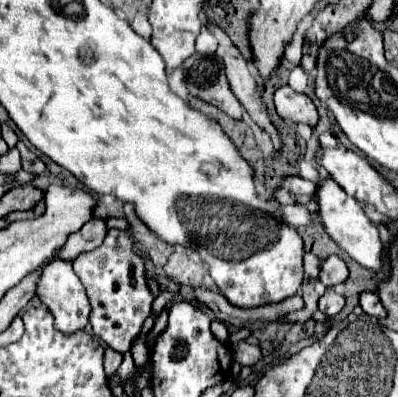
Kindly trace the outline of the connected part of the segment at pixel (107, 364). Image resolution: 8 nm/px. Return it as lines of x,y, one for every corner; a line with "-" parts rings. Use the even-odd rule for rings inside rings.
106,347
106,353
104,353
104,371
106,371
108,377
112,377
112,373
116,373
120,363
122,363
122,355
116,353
114,349

